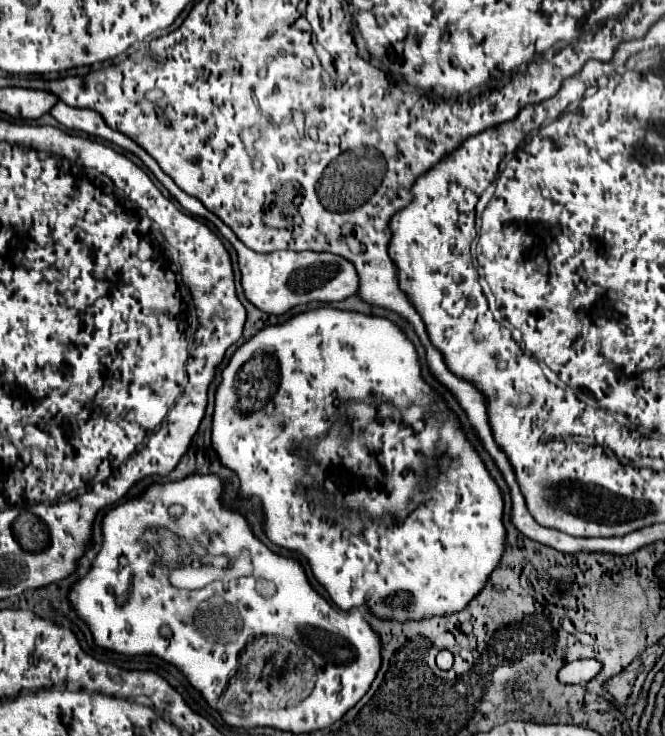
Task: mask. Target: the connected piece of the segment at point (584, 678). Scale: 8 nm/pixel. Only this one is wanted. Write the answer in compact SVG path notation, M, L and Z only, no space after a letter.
M579 659L573 663L567 663L559 669L557 677L563 685L587 685L601 669L601 663L595 659Z

